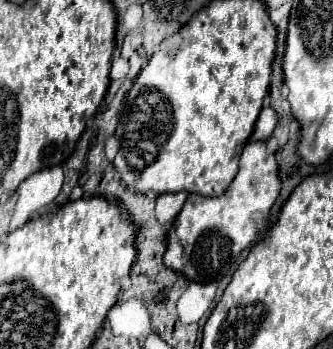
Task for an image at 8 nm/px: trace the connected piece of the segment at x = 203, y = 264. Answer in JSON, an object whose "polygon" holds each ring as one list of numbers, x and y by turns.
{"polygon":[[247,142,241,154,239,172,225,194,217,198,201,194,187,196,181,214,167,234,167,252,163,256,165,266,185,274,193,282,221,280,237,256,255,242,259,230,267,226,279,190,281,180,277,176,275,156,267,150,265,142]]}

